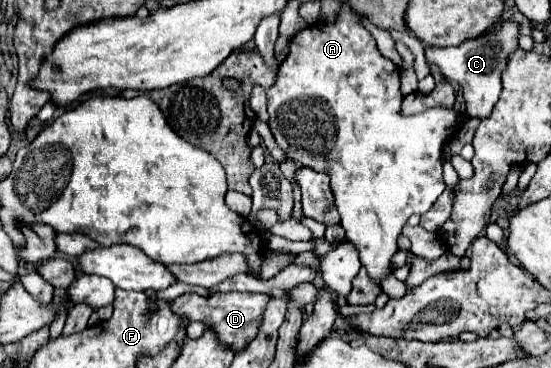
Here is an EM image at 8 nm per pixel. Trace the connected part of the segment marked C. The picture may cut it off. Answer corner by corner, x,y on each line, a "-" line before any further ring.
505,19
501,23
495,23
485,33
481,33
475,39
467,39
457,47
427,47
425,57
427,63
435,63
447,81
457,81
463,89
463,97
467,101
467,113
471,117
485,119
495,101
499,99
503,85
501,85
501,71
505,71
509,63
509,55
513,55
519,49
519,29
521,23
513,19

